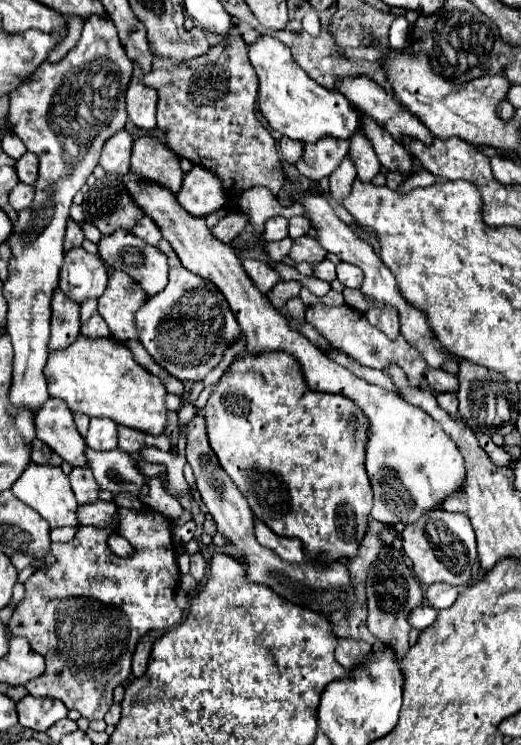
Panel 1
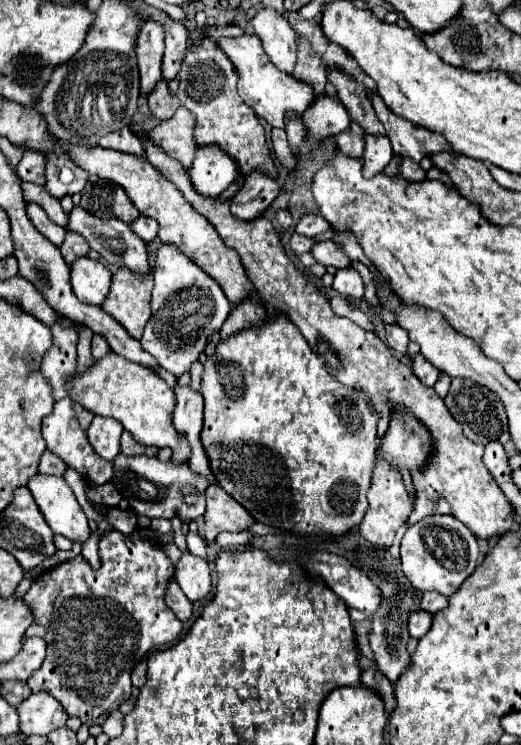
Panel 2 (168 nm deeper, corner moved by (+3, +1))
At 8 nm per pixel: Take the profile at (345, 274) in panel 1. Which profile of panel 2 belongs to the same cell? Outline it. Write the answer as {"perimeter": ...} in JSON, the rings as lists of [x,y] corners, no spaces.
{"perimeter":[[[344,268],[338,270],[334,276],[334,284],[332,288],[336,292],[340,292],[344,298],[348,300],[362,300],[364,296],[364,282],[362,276],[354,270],[354,268]]]}

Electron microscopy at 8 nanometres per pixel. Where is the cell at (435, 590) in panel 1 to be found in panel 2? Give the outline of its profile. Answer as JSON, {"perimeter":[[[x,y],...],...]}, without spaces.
{"perimeter":[[[424,592],[420,598],[420,608],[434,614],[438,610],[444,610],[448,606],[448,598],[438,592]]]}

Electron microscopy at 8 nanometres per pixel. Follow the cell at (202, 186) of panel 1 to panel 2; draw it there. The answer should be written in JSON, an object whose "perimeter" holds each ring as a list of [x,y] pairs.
{"perimeter":[[[200,146],[188,174],[200,194],[220,196],[240,176],[240,170],[220,146]]]}

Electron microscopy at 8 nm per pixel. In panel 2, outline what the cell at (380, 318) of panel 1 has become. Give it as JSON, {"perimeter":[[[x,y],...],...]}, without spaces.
{"perimeter":[[[386,324],[386,344],[402,358],[406,356],[408,350],[408,332],[400,326],[390,326]]]}

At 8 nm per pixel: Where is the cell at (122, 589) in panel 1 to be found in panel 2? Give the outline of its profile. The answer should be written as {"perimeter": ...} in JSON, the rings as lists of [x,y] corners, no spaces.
{"perimeter":[[[112,530],[112,532],[104,534],[102,540],[100,540],[100,564],[102,564],[102,566],[100,566],[98,570],[94,570],[94,568],[78,554],[78,556],[74,556],[72,560],[66,560],[66,562],[62,562],[62,564],[58,564],[58,566],[52,566],[52,568],[44,570],[42,574],[38,574],[36,580],[32,582],[30,590],[28,590],[26,596],[24,596],[26,604],[28,604],[28,606],[32,608],[32,612],[34,612],[34,622],[32,622],[32,626],[26,630],[26,636],[38,636],[38,638],[46,640],[46,644],[48,644],[46,658],[44,658],[40,670],[36,670],[36,674],[32,674],[32,678],[28,680],[28,686],[32,688],[32,692],[44,690],[44,692],[52,694],[52,696],[64,706],[64,710],[68,712],[68,716],[78,716],[78,718],[82,720],[82,724],[88,724],[88,726],[92,726],[92,724],[102,724],[110,712],[118,710],[118,706],[120,706],[124,700],[128,700],[128,698],[132,696],[130,672],[134,670],[134,666],[136,666],[142,658],[146,658],[146,654],[150,654],[150,650],[156,650],[156,648],[160,648],[160,646],[166,646],[166,644],[176,642],[178,636],[180,636],[180,632],[182,632],[182,622],[174,616],[174,612],[172,612],[172,610],[166,606],[166,602],[164,602],[166,584],[168,584],[170,576],[174,576],[174,564],[170,562],[170,558],[166,558],[166,554],[164,554],[152,540],[140,538],[140,532],[120,534],[118,530]]]}

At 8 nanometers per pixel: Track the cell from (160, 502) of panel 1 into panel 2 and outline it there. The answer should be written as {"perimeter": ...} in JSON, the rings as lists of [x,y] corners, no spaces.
{"perimeter":[[[176,517],[170,520],[174,529],[174,543],[182,550],[182,560],[176,566],[176,580],[180,584],[180,588],[184,590],[184,594],[192,600],[192,602],[200,602],[204,600],[210,590],[212,590],[212,576],[210,576],[210,568],[208,562],[202,558],[192,556],[186,547],[186,537],[181,531],[182,521]]]}

